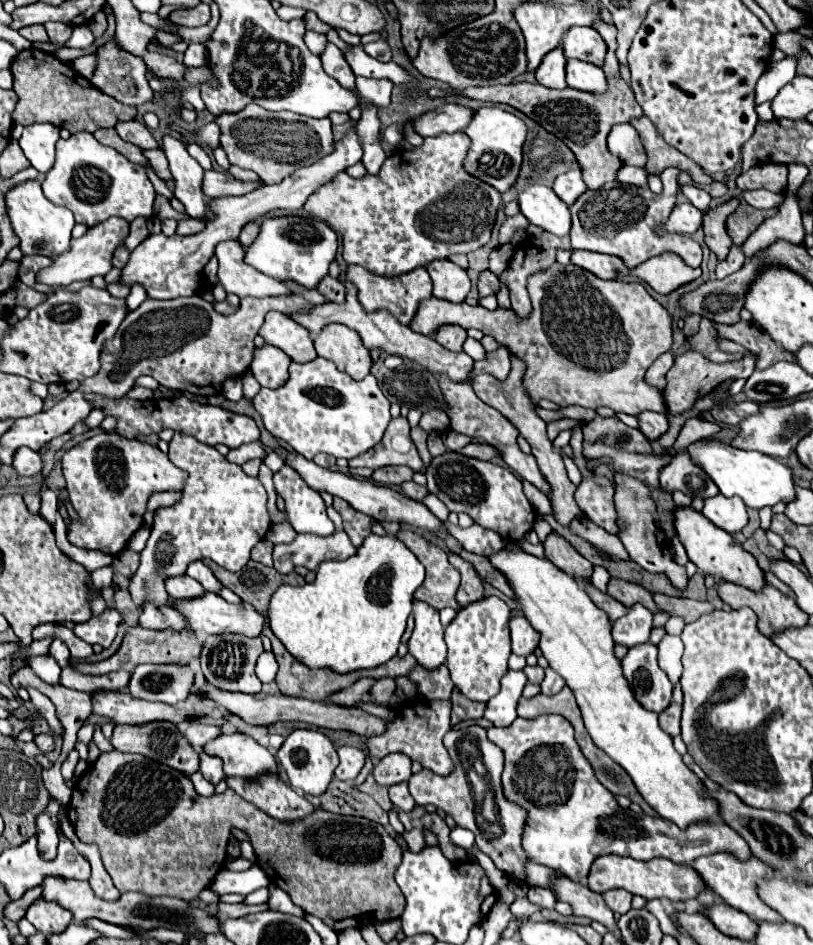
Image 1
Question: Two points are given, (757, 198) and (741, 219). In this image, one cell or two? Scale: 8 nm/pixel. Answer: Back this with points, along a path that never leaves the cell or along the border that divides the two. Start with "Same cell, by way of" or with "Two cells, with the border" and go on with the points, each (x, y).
Two cells, with the border (741, 198), (748, 202), (750, 206), (753, 206), (757, 209), (777, 209)

